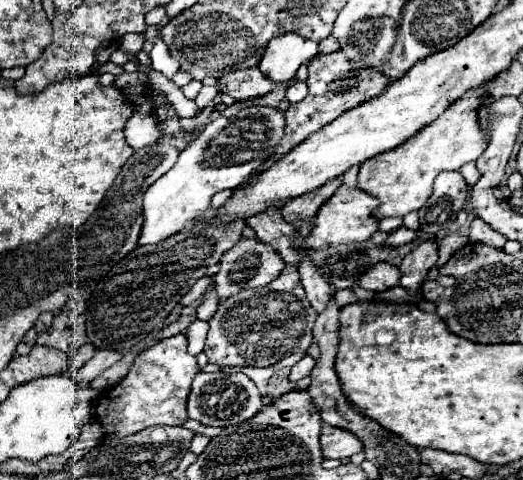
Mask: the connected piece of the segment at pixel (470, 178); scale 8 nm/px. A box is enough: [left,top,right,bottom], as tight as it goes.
[459,163,481,185]

